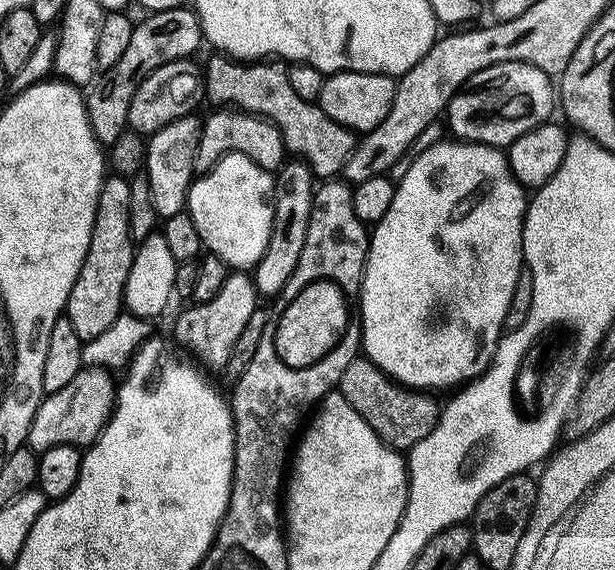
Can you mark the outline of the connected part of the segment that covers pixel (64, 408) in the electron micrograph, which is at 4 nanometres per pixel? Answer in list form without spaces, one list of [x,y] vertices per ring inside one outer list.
[[[86,368],[71,380],[71,384],[67,384],[67,388],[63,388],[63,392],[48,395],[33,421],[28,449],[40,456],[56,446],[92,446],[113,417],[119,386],[116,381],[113,383],[112,376],[108,369]]]

